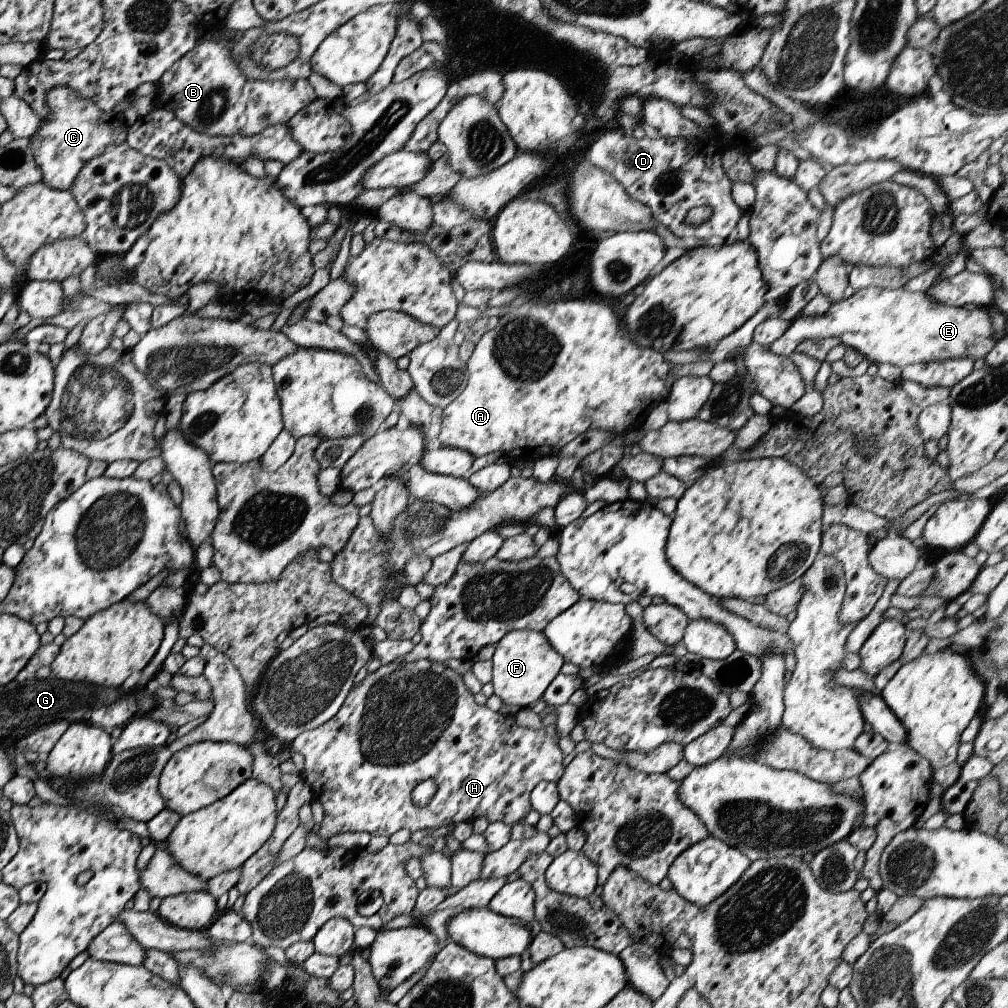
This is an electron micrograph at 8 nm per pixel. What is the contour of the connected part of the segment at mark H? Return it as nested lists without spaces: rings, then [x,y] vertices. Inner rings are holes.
[[[419,659],[410,663],[393,661],[388,665],[383,665],[375,672],[369,672],[358,686],[354,686],[350,690],[340,711],[330,721],[313,730],[302,732],[292,742],[292,752],[300,753],[306,760],[305,768],[302,771],[302,780],[310,784],[313,800],[322,804],[325,811],[325,818],[321,823],[318,835],[326,841],[335,835],[347,832],[368,832],[371,836],[391,837],[392,834],[403,828],[407,828],[413,833],[423,829],[439,829],[449,824],[473,823],[481,816],[487,817],[490,823],[501,821],[510,827],[523,821],[532,810],[529,800],[532,790],[543,781],[556,784],[560,781],[565,772],[563,760],[566,755],[560,749],[559,739],[561,737],[555,725],[543,726],[540,730],[530,730],[530,728],[518,726],[515,717],[514,715],[504,716],[500,712],[492,712],[490,708],[476,704],[475,695],[465,686],[462,675],[451,670],[444,663],[427,659]],[[429,778],[434,779],[438,791],[427,806],[418,808],[412,802],[411,792],[420,782]]]

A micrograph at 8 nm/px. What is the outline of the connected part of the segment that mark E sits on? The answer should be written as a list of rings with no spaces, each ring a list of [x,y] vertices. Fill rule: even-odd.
[[[867,287],[848,292],[847,298],[832,303],[825,314],[791,319],[791,326],[769,348],[776,355],[791,357],[806,340],[838,339],[860,352],[871,363],[890,363],[904,369],[915,363],[955,357],[986,357],[998,339],[992,332],[988,310],[952,307],[934,301],[930,295],[905,287]]]

